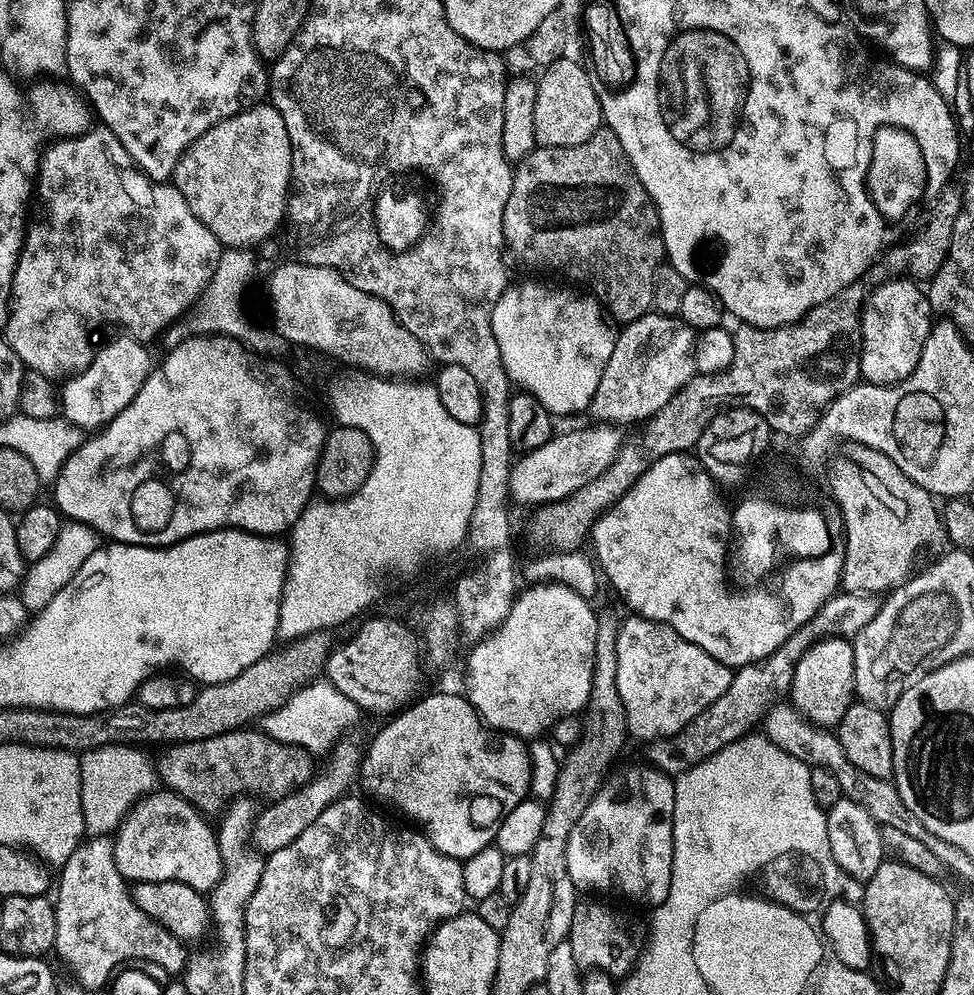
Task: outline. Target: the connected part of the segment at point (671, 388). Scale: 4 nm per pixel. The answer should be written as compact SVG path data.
M649 310L645 316L631 320L619 329L614 342L614 354L610 354L610 362L606 362L606 370L602 370L602 378L598 382L598 390L594 390L594 398L588 403L587 411L592 412L593 421L604 426L621 426L620 424L636 424L647 422L670 398L678 392L686 382L691 380L696 367L692 361L692 347L696 344L697 333L686 326L676 316L664 316L662 313Z

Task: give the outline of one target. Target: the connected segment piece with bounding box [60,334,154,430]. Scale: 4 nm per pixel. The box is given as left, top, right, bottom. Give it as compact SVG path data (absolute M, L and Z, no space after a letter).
M120 334L106 346L97 349L90 366L69 379L60 392L63 417L84 430L96 430L108 424L134 400L154 367L147 348L141 341Z

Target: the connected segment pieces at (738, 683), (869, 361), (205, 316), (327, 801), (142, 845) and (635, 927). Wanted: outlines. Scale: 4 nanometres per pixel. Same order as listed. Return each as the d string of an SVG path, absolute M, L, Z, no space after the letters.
M837 591L836 595L816 609L814 618L810 618L810 622L794 630L790 638L786 638L782 646L774 650L774 654L770 654L765 660L735 669L730 686L726 686L726 694L722 694L718 702L702 710L702 714L698 714L698 718L694 718L678 734L651 741L647 745L647 763L675 778L686 770L698 766L698 762L718 754L718 750L722 750L728 744L749 735L755 729L752 727L755 724L757 727L767 716L768 711L791 693L794 670L798 662L802 662L804 655L820 640L855 638L863 628L870 626L870 621L874 618L874 614L878 614L881 603L881 597L871 592Z
M888 278L871 289L862 313L864 342L860 374L870 384L900 384L918 366L922 346L932 333L934 313L927 291L912 278Z
M224 248L221 251L218 266L214 266L214 274L210 274L210 282L204 287L202 294L183 316L164 329L162 341L164 340L165 349L177 348L183 340L189 340L192 336L230 336L241 340L264 358L284 358L288 351L293 351L294 345L282 338L275 327L267 323L259 324L248 309L248 291L256 276L256 254L247 248Z
M339 743L332 748L327 757L329 760L324 768L324 776L317 775L297 792L292 792L281 800L271 801L261 812L259 809L252 822L252 836L261 853L271 854L282 850L282 846L290 846L290 842L294 842L294 838L298 838L298 834L302 834L302 830L306 830L306 826L310 826L310 822L314 822L314 818L322 814L322 810L326 810L335 800L345 795L352 783L357 783L362 752L346 743Z
M153 790L133 804L124 820L114 833L112 853L118 870L129 882L174 882L185 883L203 894L211 893L220 880L224 867L218 850L216 832L207 824L205 817L192 804L187 804L181 796L167 790Z
M588 898L577 903L574 918L570 922L570 930L566 943L574 950L574 958L581 969L604 972L613 978L623 978L632 971L636 959L646 943L646 928L632 916L624 912L615 912L604 904L595 904L595 899Z

